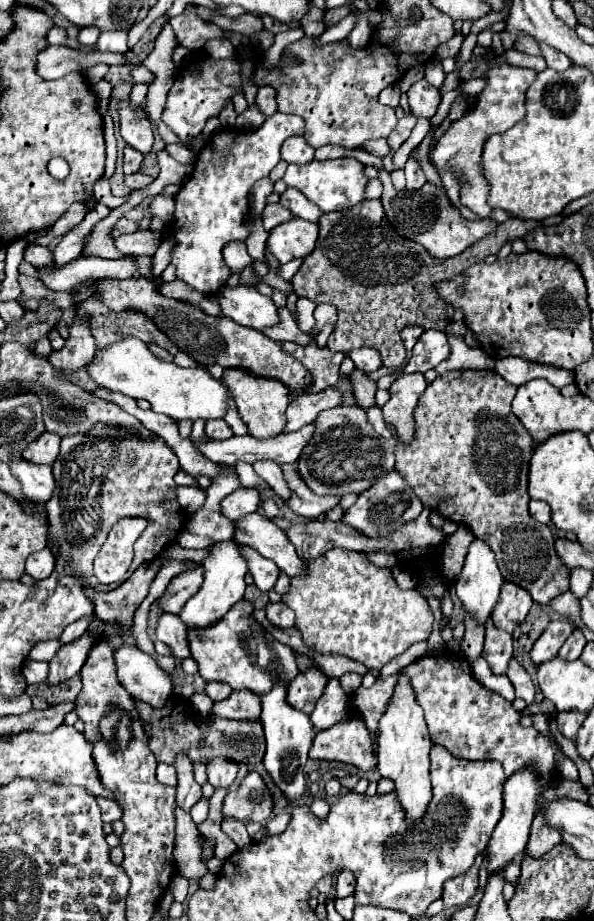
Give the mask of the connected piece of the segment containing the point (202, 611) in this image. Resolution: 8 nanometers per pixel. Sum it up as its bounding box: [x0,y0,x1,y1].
[178,537,247,627]

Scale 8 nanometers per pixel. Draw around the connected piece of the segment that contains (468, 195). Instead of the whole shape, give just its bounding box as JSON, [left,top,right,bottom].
[431,63,535,219]

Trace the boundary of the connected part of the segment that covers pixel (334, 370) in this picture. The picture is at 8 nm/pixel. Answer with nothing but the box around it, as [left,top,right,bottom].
[281,339,345,393]

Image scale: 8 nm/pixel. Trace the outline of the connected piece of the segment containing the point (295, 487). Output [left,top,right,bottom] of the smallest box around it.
[283,465,341,519]

